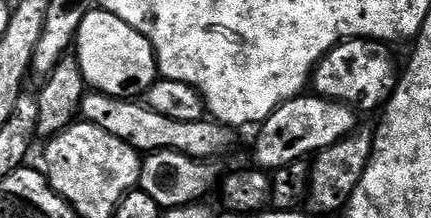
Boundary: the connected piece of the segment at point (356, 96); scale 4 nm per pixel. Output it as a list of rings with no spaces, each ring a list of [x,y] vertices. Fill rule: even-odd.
[[[342,41],[314,69],[312,88],[322,97],[329,97],[332,101],[344,101],[358,110],[380,110],[388,102],[399,80],[399,65],[397,69],[397,61],[389,49],[392,48],[383,41]]]

